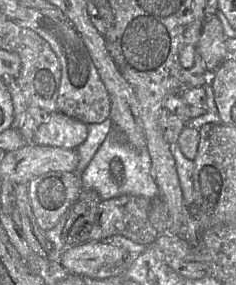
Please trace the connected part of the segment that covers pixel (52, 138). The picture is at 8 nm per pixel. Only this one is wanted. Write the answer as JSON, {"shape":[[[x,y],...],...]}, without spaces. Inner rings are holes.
{"shape":[[[59,111],[38,125],[32,143],[76,150],[86,140],[88,126]]]}

